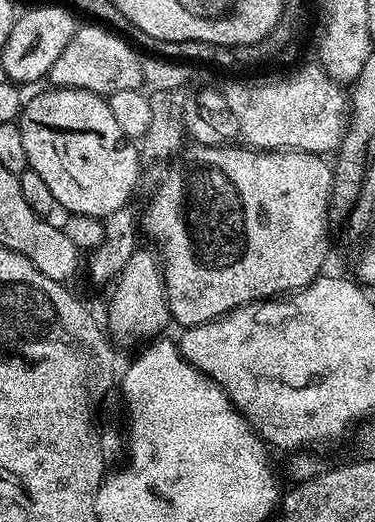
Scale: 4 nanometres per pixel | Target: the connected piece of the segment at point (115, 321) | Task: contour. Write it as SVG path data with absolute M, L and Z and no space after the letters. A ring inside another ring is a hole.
M136 249L127 257L121 274L115 280L117 288L113 291L113 300L109 303L110 317L108 326L121 331L126 327L133 335L157 337L162 334L165 322L170 322L169 301L165 297L165 272L163 263L152 250ZM157 258L157 259L156 259Z

